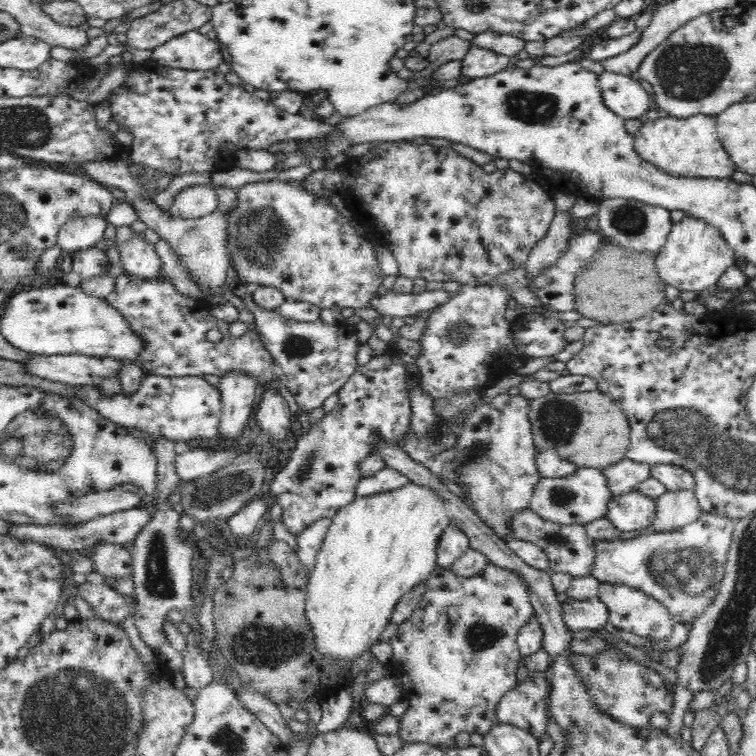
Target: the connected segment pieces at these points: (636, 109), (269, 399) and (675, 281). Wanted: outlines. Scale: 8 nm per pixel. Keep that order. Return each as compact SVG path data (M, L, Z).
M606 72L598 74L603 102L617 116L626 119L639 119L650 109L650 96L647 89L625 74Z
M266 386L266 390L258 404L256 422L262 432L270 434L275 440L283 440L290 436L290 411L288 402L278 393L277 386Z
M693 217L674 223L665 245L655 256L655 267L660 278L670 286L700 293L718 284L727 268L735 264L734 249L726 242L722 233L712 225Z

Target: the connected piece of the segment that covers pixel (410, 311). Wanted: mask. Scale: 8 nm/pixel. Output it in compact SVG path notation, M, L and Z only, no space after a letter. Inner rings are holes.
M444 289L425 290L420 293L394 294L391 290L385 295L377 295L370 300L370 306L382 316L404 318L404 316L420 316L426 311L433 311L441 304L446 304L452 293Z

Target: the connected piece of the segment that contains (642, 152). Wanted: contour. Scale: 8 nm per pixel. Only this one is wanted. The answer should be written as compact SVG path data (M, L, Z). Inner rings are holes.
M705 115L684 119L668 116L644 122L640 131L633 135L636 153L670 176L717 179L732 177L737 168L728 152L722 148L716 124L716 117Z

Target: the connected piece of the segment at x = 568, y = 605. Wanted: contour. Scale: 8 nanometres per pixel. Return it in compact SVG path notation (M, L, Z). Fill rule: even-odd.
M598 598L589 601L567 600L562 603L566 627L570 631L599 632L609 623L608 607Z

